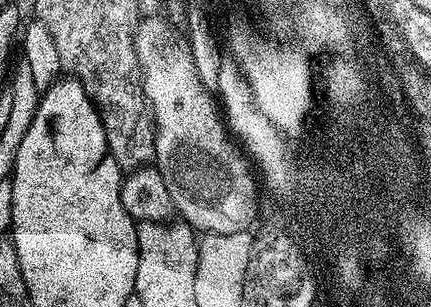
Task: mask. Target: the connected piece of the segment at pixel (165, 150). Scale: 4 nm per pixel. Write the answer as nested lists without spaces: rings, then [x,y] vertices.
[[[143,19],[134,33],[138,71],[142,73],[142,93],[146,96],[150,114],[154,117],[154,164],[164,178],[164,186],[168,186],[168,194],[172,194],[175,213],[191,228],[202,234],[247,231],[254,215],[257,217],[260,212],[260,188],[251,165],[243,158],[224,129],[219,109],[210,92],[198,80],[197,70],[179,38],[166,33],[166,20],[159,19]]]

